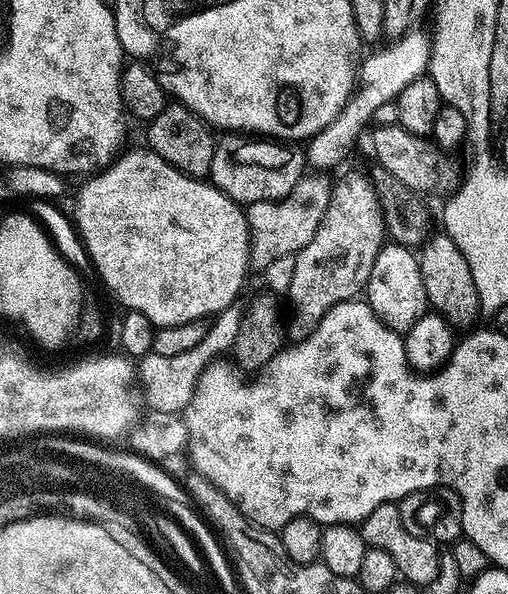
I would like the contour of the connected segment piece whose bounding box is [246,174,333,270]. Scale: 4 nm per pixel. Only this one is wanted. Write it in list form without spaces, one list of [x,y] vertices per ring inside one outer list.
[[[305,175],[296,183],[289,196],[247,205],[248,259],[253,269],[262,270],[270,266],[274,258],[283,258],[286,254],[296,256],[314,238],[322,216],[326,213],[333,187],[324,176],[327,175]]]

